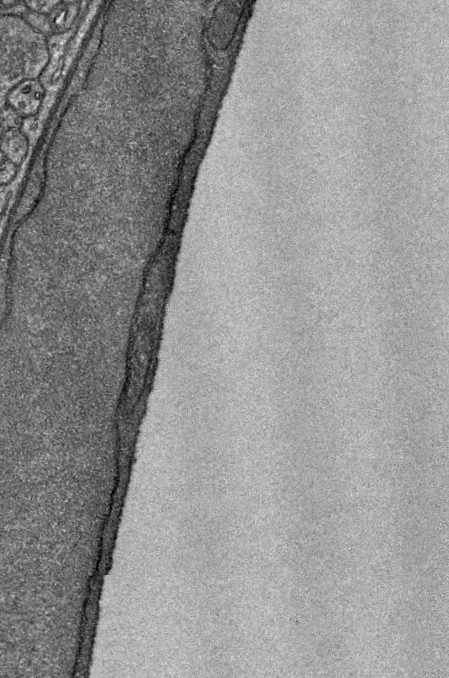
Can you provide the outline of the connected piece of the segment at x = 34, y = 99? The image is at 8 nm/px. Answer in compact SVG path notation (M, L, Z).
M26 79L12 89L8 96L8 105L22 117L35 114L44 98L44 88L38 79Z

